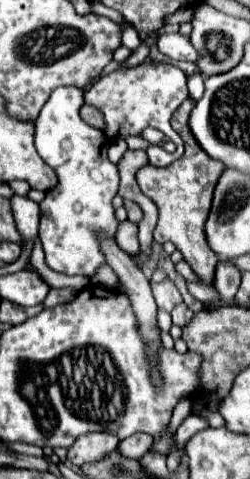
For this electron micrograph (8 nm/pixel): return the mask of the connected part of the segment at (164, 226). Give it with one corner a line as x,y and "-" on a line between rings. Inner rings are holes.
187,99
171,117
171,127
181,135
181,139
185,141
185,153
179,161
171,163
169,167
156,167
151,164
145,165
139,173
137,173
137,183
141,187
141,191
151,197
157,207
159,207
159,221
157,227
153,231
153,239
157,243
165,243
171,241
183,255
183,259
191,265
191,269
197,273
197,277
201,279
201,283
205,285
213,285
215,279
215,267
219,263
219,257
215,255
215,251
211,251
211,247
207,245
205,239
205,221
209,215
209,207
211,207
211,197
213,197
213,189
217,185
217,179
223,171
223,163
211,159
197,143
195,137
191,135
191,131
187,129
189,123
189,113
193,109
193,101

